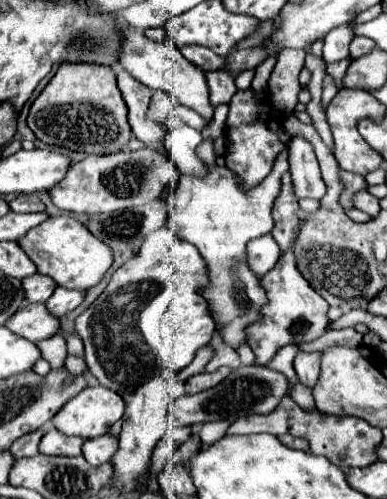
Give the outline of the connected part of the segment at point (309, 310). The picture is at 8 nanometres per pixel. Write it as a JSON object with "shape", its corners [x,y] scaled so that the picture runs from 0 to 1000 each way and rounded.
{"shape":[[[757,493],[726,513],[716,533],[680,553],[680,577],[690,581],[695,609],[680,613],[680,641],[659,645],[638,657],[643,665],[643,693],[664,713],[659,729],[690,729],[721,697],[752,685],[804,685],[824,677],[835,665],[845,665],[845,617],[850,609],[783,561],[778,545],[762,541],[762,513]]]}

